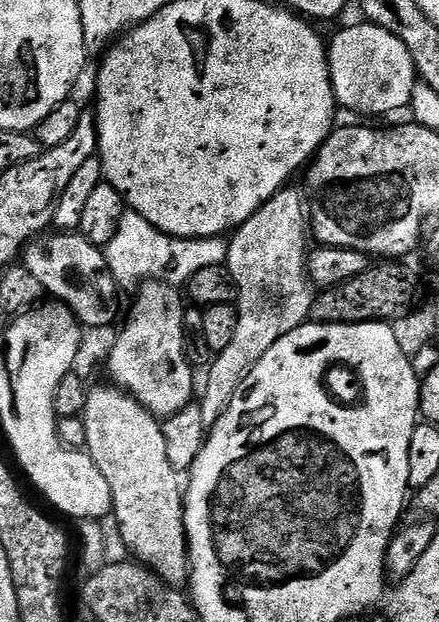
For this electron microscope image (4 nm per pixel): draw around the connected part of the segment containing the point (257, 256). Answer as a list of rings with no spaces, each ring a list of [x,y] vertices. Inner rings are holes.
[[[286,186],[276,192],[262,208],[251,214],[251,218],[247,218],[247,222],[243,222],[240,228],[232,233],[233,240],[228,241],[227,267],[235,289],[237,325],[235,338],[231,338],[231,346],[216,353],[217,361],[210,366],[209,377],[205,380],[205,393],[202,396],[200,393],[199,396],[206,421],[216,422],[229,409],[235,390],[239,390],[243,378],[257,365],[259,358],[263,358],[263,354],[267,354],[267,350],[271,350],[271,346],[275,346],[275,342],[279,342],[283,334],[291,334],[291,330],[306,323],[313,311],[315,288],[307,271],[307,257],[311,251],[311,216],[307,211],[306,197],[305,200],[301,197],[302,189],[293,187]]]

